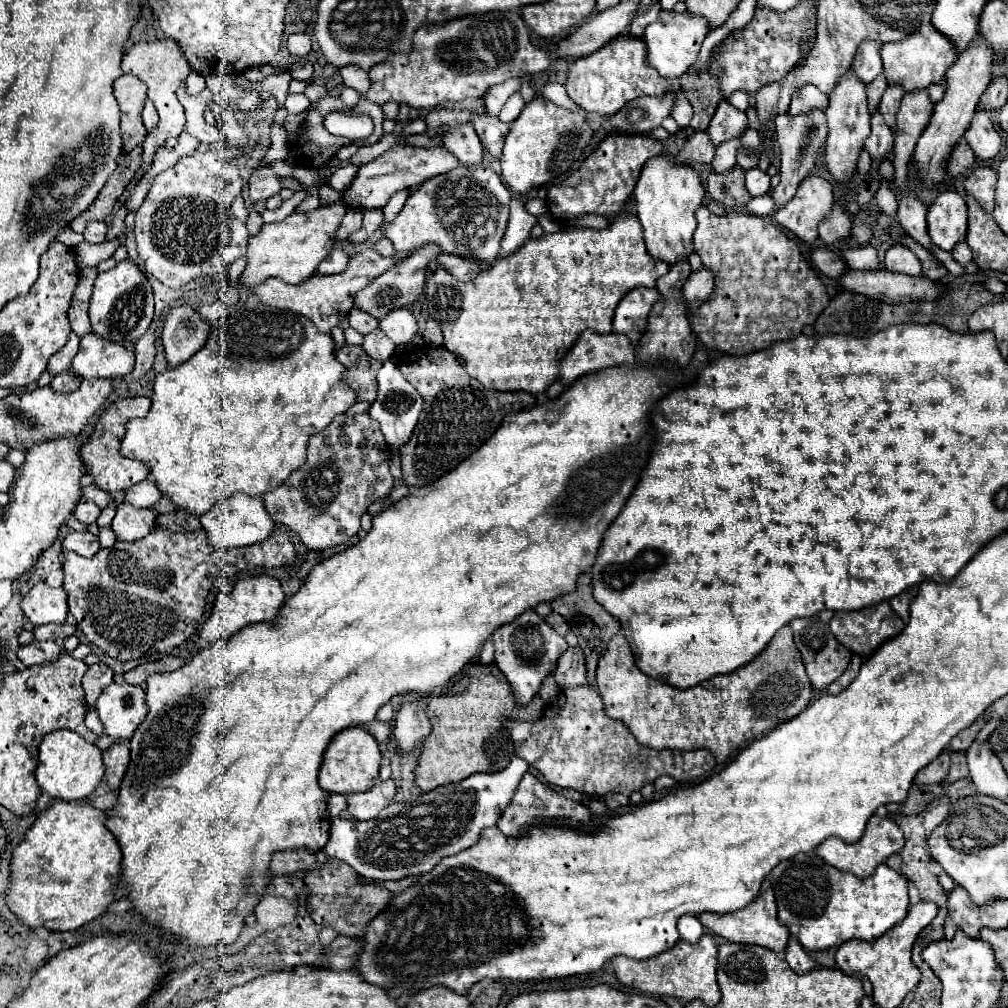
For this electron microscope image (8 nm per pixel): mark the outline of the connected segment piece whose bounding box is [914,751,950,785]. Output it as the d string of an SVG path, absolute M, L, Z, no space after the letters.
M942 751L932 763L928 763L916 777L914 783L916 785L934 785L934 783L942 783L948 775L950 769L950 757L948 751Z

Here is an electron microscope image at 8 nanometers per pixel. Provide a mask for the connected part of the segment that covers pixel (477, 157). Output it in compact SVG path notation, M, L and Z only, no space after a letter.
M464 123L458 129L450 129L448 133L444 133L444 147L464 167L480 165L482 155L484 155L484 147L482 147L472 123Z

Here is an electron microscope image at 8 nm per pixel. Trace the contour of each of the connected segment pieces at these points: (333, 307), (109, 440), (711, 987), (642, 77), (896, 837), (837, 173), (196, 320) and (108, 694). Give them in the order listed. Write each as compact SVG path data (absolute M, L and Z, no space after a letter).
M366 249L362 253L356 253L350 259L344 273L312 275L298 285L290 285L290 283L284 283L282 279L270 277L264 283L256 285L252 293L260 299L260 303L270 305L270 307L278 307L278 309L296 311L296 313L308 317L322 333L330 333L330 329L334 329L336 325L340 325L340 321L344 321L344 317L348 317L348 313L352 309L352 303L354 303L354 295L358 291L362 291L368 285L368 281L382 275L392 265L396 265L394 257L382 257L374 249Z
M130 397L130 399L114 401L100 415L100 419L98 419L98 423L94 427L94 433L88 437L88 441L80 449L80 457L82 457L82 463L86 467L86 473L94 479L94 483L100 489L104 489L108 493L124 491L130 485L134 485L134 483L138 483L138 481L142 481L142 479L146 479L150 475L146 465L142 465L140 461L134 461L134 459L126 459L126 457L122 457L118 453L120 441L124 437L126 421L130 417L146 417L148 411L150 411L150 399L148 397Z
M704 933L698 943L680 941L678 945L674 945L674 949L668 949L666 953L646 961L614 957L612 969L622 985L638 989L641 993L655 997L676 997L682 1001L700 999L704 1005L714 1007L720 1001L718 983L716 983L716 965L718 965L716 955L718 955L718 945L714 935Z
M624 35L606 43L602 49L594 51L588 57L580 57L570 65L566 79L566 93L588 113L614 115L628 101L642 95L662 95L668 87L664 77L658 77L654 69L646 65L646 43L642 39Z
M872 815L860 841L856 841L856 843L846 843L846 841L842 841L840 837L828 837L828 839L816 849L816 853L818 853L828 865L832 865L832 867L836 867L836 869L840 869L840 871L852 873L852 875L856 875L856 877L870 877L880 863L884 863L892 853L898 853L904 844L905 838L902 837L902 831L894 825L894 821L890 821L890 819L880 819L880 817Z
M850 71L832 89L826 117L828 117L828 129L830 129L828 139L826 139L826 151L824 151L826 167L838 183L850 183L850 179L856 173L858 157L864 149L864 141L870 135L870 113L866 107L866 87L860 81L854 81L854 77L850 77Z
M190 305L176 307L168 313L162 331L162 343L166 359L172 367L182 365L194 353L198 353L210 333L210 325Z
M112 683L108 685L98 701L96 711L98 719L104 727L104 733L126 743L134 729L146 717L146 699L144 689L128 683Z

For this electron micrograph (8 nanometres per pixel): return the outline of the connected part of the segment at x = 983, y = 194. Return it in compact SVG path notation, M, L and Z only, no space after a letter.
M976 167L966 179L966 193L970 193L986 213L994 209L996 171L992 167Z

